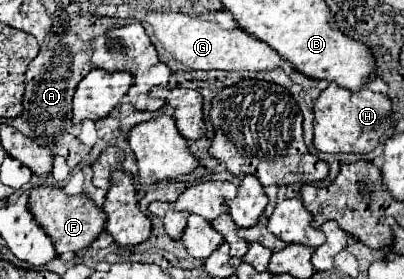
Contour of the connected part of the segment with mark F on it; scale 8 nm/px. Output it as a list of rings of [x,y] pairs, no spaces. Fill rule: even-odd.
[[[48,186],[32,188],[28,198],[28,208],[36,218],[36,222],[52,238],[58,254],[76,252],[80,248],[90,246],[90,242],[104,230],[104,224],[106,224],[102,210],[88,196],[84,194],[68,196],[62,188],[48,188]]]

